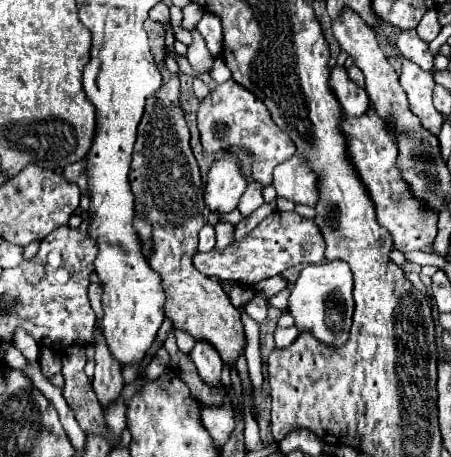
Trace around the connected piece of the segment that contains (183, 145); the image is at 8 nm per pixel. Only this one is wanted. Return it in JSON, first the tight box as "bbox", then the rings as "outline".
{"bbox":[128,19,246,367],"outline":[[[146,19],[144,29],[148,33],[150,49],[162,71],[164,83],[156,95],[146,101],[146,111],[138,125],[128,179],[136,197],[136,211],[152,223],[154,253],[150,267],[162,275],[162,287],[166,293],[164,313],[172,319],[174,329],[190,333],[196,341],[212,343],[212,347],[220,351],[222,363],[232,367],[246,347],[244,325],[238,309],[230,303],[222,285],[218,281],[210,281],[210,277],[192,267],[192,255],[198,247],[198,231],[204,225],[204,185],[198,163],[190,149],[190,131],[184,121],[184,111],[178,105],[178,77],[164,67],[164,25]]]}

